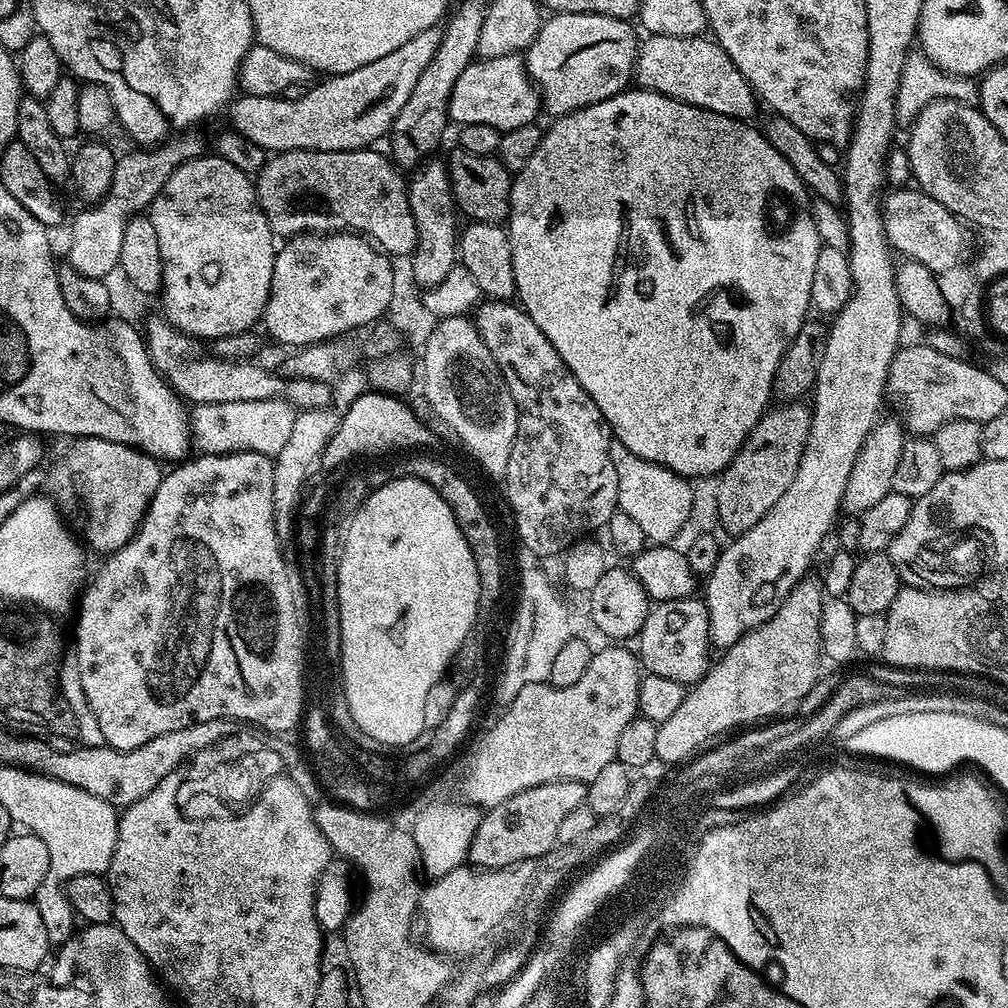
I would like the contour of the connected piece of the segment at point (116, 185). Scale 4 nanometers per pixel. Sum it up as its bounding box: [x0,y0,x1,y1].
[66,130,206,280]

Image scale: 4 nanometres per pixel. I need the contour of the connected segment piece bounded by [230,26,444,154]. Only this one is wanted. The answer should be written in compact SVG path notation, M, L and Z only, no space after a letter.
M437 26L430 30L422 30L422 34L414 34L414 38L410 38L410 42L406 42L406 46L398 46L398 50L386 54L386 58L378 58L378 62L369 62L366 66L358 66L358 70L350 70L341 76L329 75L321 84L313 83L303 94L302 98L294 98L287 100L283 96L245 96L237 95L231 101L230 113L232 112L232 124L239 135L245 136L250 142L254 142L254 146L261 148L265 154L275 154L277 152L289 152L290 150L306 150L307 152L345 152L346 150L358 150L375 145L375 140L380 140L389 135L392 130L392 124L398 118L398 110L402 110L402 106L406 106L406 101L410 99L410 93L414 90L414 85L418 83L422 70L426 70L426 66L430 66L430 58L434 58L434 50L438 50L438 42L442 42L443 27Z

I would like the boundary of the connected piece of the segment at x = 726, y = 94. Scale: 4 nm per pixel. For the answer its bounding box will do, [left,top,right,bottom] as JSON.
[634,36,758,121]

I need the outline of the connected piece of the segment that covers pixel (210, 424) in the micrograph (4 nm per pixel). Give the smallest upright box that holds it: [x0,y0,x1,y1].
[190,398,297,458]

